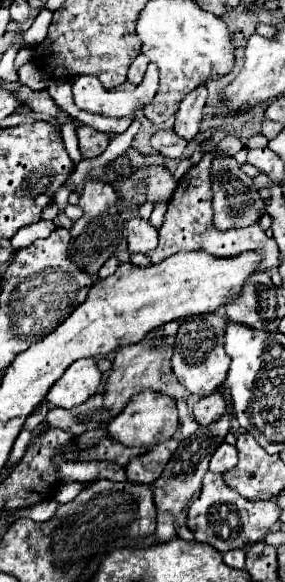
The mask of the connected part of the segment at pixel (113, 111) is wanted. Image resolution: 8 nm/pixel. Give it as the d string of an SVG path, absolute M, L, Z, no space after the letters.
M153 64L145 72L143 82L127 92L127 90L107 90L99 82L99 78L93 76L79 76L71 82L73 86L73 100L77 108L87 110L91 114L109 116L109 118L125 118L131 116L131 112L143 110L157 94L159 86L159 72L151 72Z

